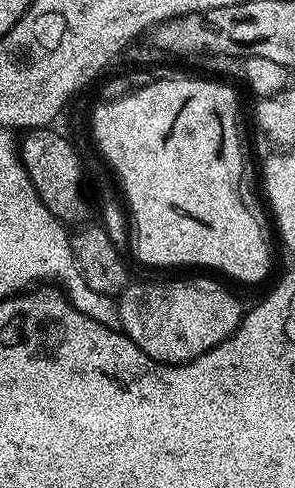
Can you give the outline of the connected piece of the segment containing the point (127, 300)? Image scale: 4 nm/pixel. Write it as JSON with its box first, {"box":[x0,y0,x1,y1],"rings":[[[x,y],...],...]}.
{"box":[117,280,243,364],"rings":[[[161,280],[158,284],[130,283],[117,300],[120,331],[132,338],[135,346],[148,354],[158,364],[186,364],[199,354],[221,344],[241,325],[243,307],[217,280]]]}

